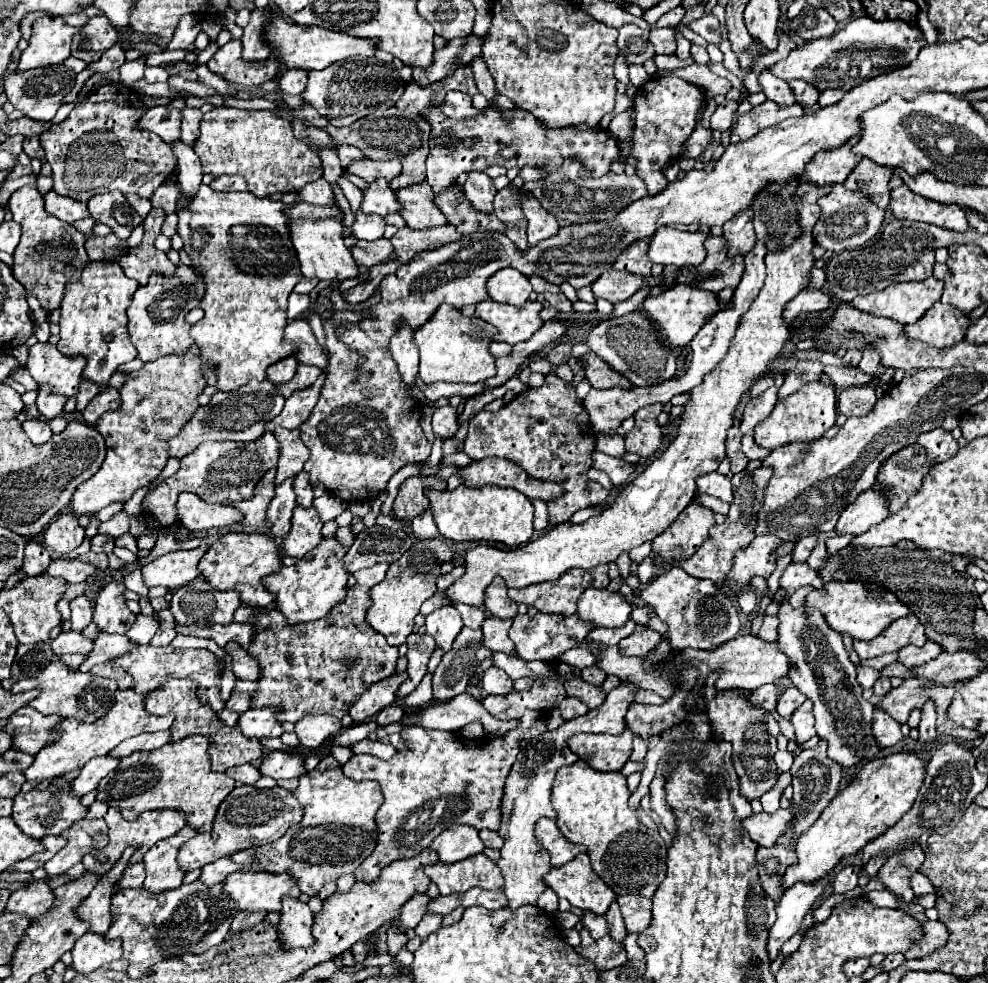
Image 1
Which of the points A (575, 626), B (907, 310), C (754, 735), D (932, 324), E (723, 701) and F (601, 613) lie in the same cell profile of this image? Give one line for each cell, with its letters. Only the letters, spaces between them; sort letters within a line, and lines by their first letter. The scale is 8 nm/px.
A
B
C E
D
F

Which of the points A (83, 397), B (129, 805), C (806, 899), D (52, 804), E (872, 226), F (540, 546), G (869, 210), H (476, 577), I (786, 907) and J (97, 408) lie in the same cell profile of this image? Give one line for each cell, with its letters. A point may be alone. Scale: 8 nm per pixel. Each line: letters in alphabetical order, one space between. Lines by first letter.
A
B
C I
D
E G
F H
J

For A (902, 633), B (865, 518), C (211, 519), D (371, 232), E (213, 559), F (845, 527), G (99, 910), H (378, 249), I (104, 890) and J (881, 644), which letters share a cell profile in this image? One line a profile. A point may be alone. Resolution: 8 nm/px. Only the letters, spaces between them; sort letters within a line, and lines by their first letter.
A J
B F
C
D
E
G I
H

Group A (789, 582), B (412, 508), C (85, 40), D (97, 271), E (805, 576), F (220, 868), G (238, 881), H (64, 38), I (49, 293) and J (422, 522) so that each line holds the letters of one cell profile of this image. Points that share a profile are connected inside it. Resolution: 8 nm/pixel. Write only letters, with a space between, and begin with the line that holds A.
A E
B
C
D
F
G
H
I
J

